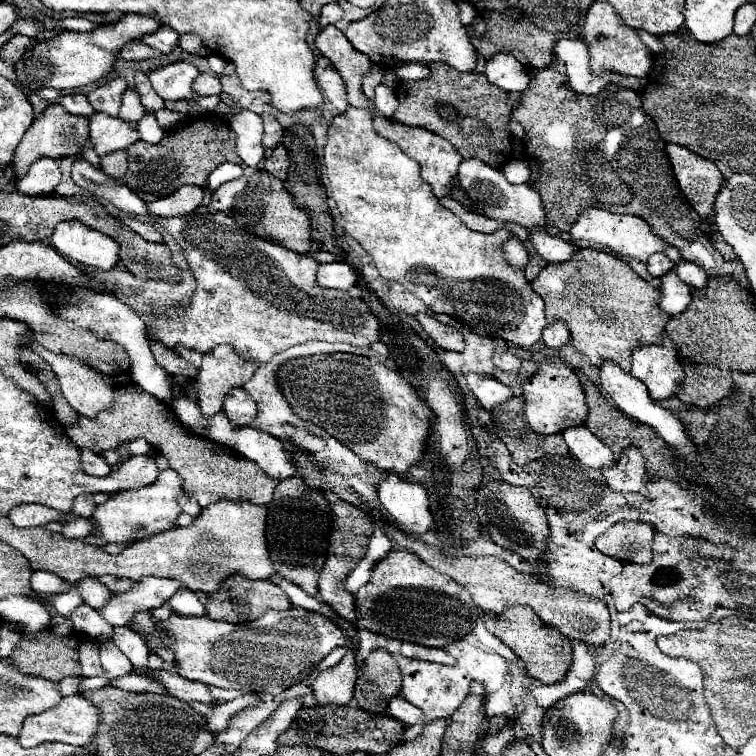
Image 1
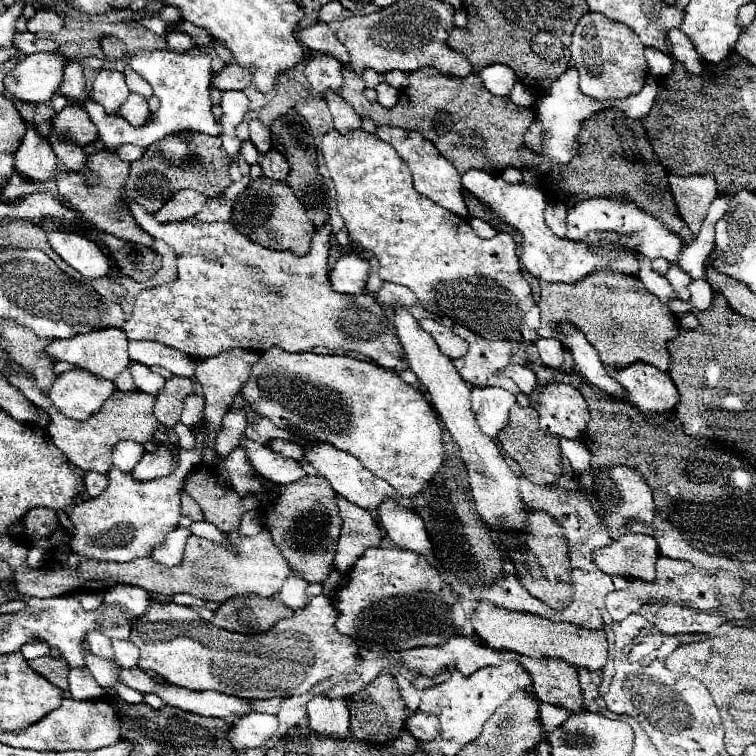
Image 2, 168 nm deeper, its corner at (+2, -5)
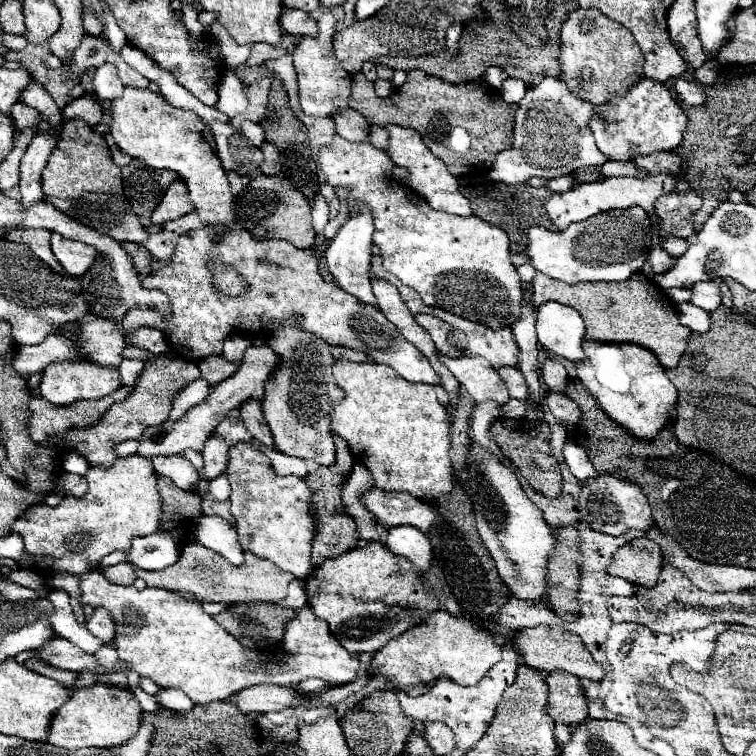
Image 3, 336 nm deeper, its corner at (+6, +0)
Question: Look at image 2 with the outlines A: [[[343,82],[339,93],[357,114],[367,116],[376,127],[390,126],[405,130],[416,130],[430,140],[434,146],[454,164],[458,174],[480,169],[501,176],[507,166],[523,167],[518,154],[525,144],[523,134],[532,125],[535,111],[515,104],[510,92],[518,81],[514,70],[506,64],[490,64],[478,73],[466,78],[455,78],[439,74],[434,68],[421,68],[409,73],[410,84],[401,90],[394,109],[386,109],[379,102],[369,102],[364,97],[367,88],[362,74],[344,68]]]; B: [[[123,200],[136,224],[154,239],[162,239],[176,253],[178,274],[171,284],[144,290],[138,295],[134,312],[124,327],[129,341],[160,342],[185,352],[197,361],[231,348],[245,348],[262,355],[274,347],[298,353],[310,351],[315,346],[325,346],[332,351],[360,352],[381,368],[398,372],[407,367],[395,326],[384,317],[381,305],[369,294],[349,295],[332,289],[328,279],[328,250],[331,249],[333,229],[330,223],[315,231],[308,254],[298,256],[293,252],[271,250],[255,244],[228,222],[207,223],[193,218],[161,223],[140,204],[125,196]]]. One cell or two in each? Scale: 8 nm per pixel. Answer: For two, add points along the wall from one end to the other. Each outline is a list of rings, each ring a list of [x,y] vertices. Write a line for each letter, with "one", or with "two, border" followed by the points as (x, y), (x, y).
A: two, border (477, 73), (481, 83), (491, 93), (509, 97)
B: one

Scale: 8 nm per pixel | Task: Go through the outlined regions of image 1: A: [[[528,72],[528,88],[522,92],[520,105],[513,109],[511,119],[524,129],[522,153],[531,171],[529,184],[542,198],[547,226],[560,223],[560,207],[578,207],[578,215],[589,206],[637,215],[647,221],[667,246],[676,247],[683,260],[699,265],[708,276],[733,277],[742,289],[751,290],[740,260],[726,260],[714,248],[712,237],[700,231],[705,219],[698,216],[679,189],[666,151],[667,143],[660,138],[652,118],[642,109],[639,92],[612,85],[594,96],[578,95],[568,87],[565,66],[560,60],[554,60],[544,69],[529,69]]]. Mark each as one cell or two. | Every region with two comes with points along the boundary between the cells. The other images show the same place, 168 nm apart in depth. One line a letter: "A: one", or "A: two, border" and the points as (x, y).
A: one

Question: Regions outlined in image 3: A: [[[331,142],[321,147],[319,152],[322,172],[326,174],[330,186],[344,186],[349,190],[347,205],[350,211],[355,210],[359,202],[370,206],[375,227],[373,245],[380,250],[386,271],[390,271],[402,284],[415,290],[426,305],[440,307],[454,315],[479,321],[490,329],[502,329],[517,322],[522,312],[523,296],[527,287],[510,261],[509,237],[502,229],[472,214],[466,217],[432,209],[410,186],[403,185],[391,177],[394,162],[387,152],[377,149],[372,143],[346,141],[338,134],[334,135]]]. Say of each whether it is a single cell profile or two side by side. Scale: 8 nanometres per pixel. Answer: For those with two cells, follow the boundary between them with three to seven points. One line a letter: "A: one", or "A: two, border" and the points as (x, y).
A: one

